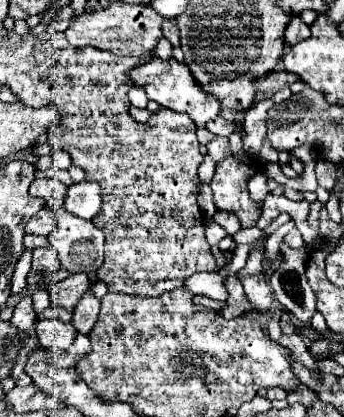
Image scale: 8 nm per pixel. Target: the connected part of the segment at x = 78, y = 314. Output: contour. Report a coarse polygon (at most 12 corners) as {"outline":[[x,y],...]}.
{"outline":[[85,293],[71,321],[79,333],[91,333],[101,301]]}

